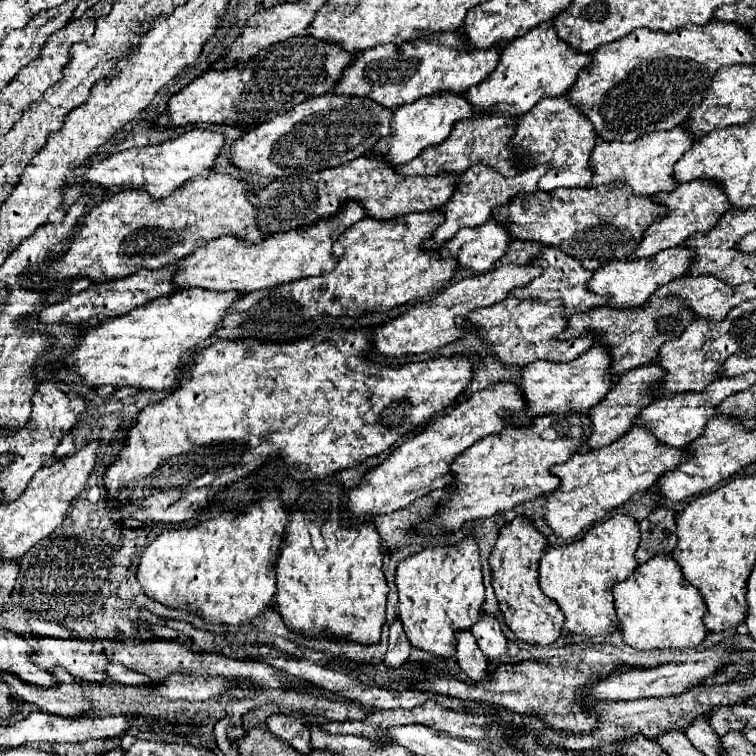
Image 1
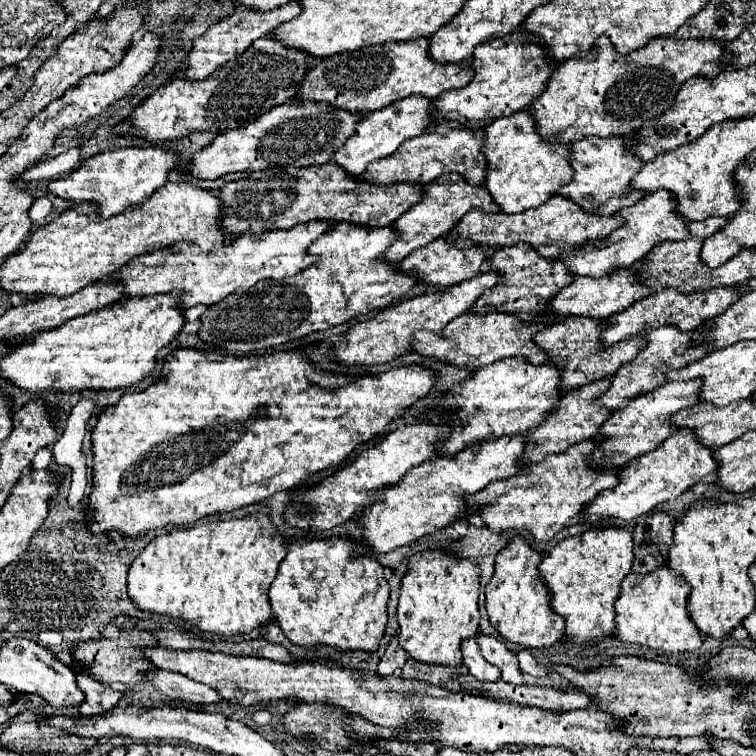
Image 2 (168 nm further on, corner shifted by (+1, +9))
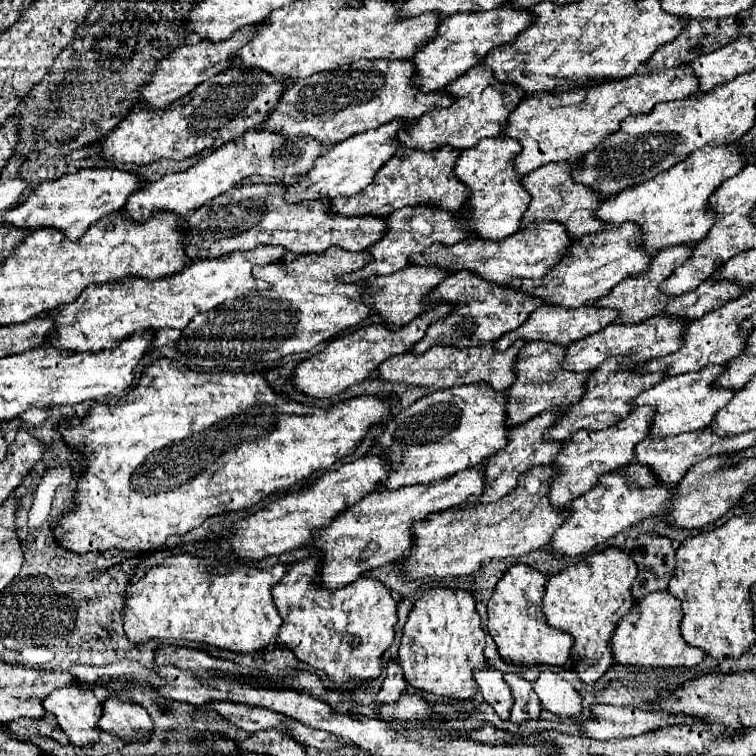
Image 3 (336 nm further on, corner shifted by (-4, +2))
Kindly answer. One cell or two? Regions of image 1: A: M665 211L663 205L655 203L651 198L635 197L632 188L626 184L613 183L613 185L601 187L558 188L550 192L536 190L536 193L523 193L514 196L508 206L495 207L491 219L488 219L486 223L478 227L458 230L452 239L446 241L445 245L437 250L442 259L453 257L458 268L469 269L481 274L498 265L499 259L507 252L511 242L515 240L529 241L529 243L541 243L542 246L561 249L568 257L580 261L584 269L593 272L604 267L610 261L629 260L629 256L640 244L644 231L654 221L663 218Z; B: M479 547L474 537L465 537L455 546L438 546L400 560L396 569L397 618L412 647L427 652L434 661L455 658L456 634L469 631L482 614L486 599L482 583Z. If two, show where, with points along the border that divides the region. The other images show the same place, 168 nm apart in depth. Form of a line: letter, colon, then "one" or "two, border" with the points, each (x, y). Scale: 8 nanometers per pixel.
A: two, border (491, 219), (493, 218), (503, 224), (507, 234), (513, 240)
B: one

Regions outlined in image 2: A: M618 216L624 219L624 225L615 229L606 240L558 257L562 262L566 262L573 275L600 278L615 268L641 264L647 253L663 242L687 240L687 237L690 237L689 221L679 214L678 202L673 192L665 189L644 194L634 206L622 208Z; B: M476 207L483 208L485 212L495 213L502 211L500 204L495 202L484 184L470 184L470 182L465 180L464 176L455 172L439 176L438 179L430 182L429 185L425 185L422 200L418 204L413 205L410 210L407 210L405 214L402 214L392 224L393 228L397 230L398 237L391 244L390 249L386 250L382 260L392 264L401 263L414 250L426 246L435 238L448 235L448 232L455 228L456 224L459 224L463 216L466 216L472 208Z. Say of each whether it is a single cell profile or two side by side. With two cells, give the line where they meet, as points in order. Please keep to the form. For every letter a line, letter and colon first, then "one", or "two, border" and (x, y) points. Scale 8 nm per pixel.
A: one
B: one

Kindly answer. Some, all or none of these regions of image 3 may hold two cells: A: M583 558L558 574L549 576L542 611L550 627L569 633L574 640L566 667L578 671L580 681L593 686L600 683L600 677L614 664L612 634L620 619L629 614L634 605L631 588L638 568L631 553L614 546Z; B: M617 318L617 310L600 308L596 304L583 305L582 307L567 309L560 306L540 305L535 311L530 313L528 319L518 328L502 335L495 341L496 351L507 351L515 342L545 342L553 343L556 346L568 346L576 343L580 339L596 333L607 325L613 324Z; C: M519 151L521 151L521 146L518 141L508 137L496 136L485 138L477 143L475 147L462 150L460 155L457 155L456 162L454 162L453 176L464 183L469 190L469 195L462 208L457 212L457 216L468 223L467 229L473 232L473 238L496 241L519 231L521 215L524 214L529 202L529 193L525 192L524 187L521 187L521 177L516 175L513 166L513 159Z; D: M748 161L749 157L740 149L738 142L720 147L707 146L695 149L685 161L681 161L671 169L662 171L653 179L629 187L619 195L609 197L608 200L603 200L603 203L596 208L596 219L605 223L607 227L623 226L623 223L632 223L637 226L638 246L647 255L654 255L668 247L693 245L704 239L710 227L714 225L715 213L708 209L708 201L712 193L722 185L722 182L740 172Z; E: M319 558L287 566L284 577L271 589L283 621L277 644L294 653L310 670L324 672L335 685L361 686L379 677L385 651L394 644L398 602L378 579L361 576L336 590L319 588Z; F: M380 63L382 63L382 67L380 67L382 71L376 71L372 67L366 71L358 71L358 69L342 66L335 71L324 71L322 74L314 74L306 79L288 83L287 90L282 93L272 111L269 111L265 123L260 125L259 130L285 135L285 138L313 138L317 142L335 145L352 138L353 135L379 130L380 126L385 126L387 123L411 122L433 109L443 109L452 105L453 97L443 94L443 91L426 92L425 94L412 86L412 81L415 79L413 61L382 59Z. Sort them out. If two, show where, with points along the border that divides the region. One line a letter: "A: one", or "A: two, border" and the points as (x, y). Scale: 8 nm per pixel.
A: one
B: one
C: one
D: one
E: one
F: one

